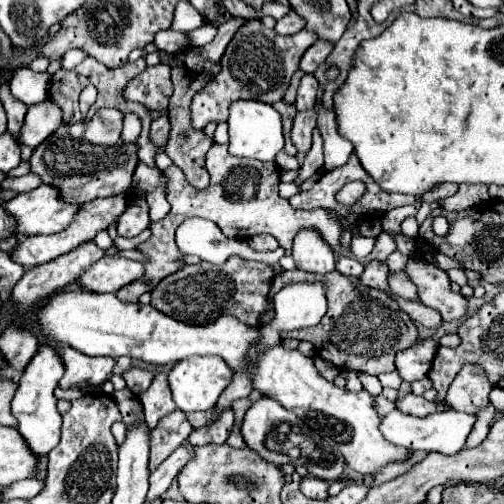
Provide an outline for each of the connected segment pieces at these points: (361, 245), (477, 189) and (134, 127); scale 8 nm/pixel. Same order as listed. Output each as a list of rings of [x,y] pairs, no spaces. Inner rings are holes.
[[[359,236],[359,238],[353,238],[353,240],[351,240],[353,254],[355,254],[355,256],[359,256],[359,258],[367,256],[367,254],[373,250],[373,246],[375,246],[375,240],[377,240],[377,238],[363,238],[363,236]]]
[[[463,184],[455,196],[449,196],[437,202],[445,210],[461,211],[465,210],[465,208],[471,208],[475,204],[481,204],[485,200],[489,200],[487,186],[481,186],[481,184]]]
[[[125,114],[125,124],[123,124],[123,132],[121,132],[121,138],[123,140],[129,140],[129,142],[135,142],[141,134],[141,120],[137,114]]]

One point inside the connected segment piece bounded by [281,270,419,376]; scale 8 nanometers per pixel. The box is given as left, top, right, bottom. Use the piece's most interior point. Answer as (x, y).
(363, 329)

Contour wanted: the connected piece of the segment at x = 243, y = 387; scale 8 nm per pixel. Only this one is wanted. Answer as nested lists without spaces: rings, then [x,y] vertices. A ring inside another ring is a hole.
[[[233,374],[233,382],[229,384],[229,388],[221,394],[221,398],[217,400],[217,408],[223,412],[227,408],[231,408],[233,400],[239,398],[247,398],[251,394],[253,388],[249,388],[249,376],[237,376]]]

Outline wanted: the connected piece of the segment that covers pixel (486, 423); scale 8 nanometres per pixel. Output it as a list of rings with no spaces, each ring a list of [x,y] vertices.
[[[490,403],[487,408],[481,409],[476,416],[476,422],[470,433],[464,449],[471,449],[481,444],[489,433],[491,423],[495,418],[495,408]]]

